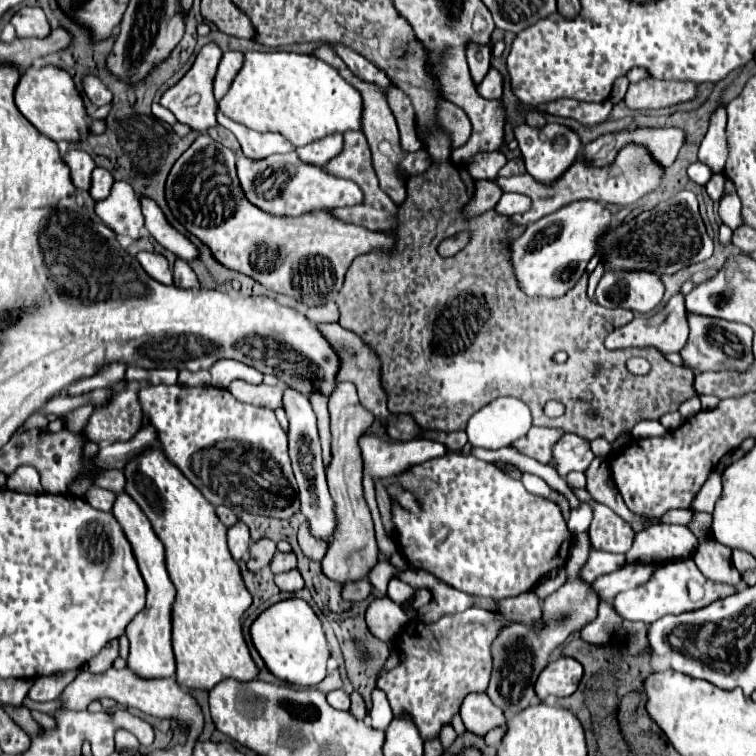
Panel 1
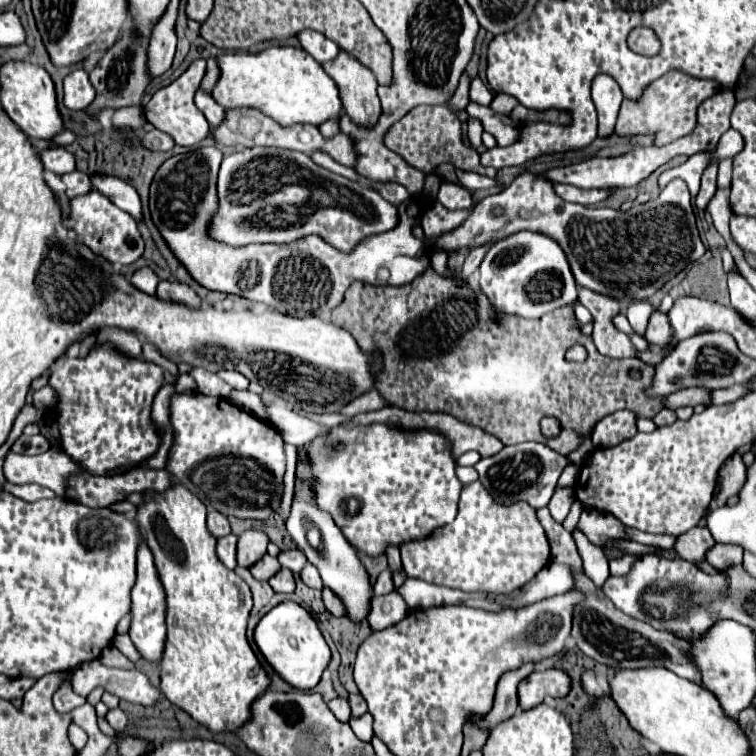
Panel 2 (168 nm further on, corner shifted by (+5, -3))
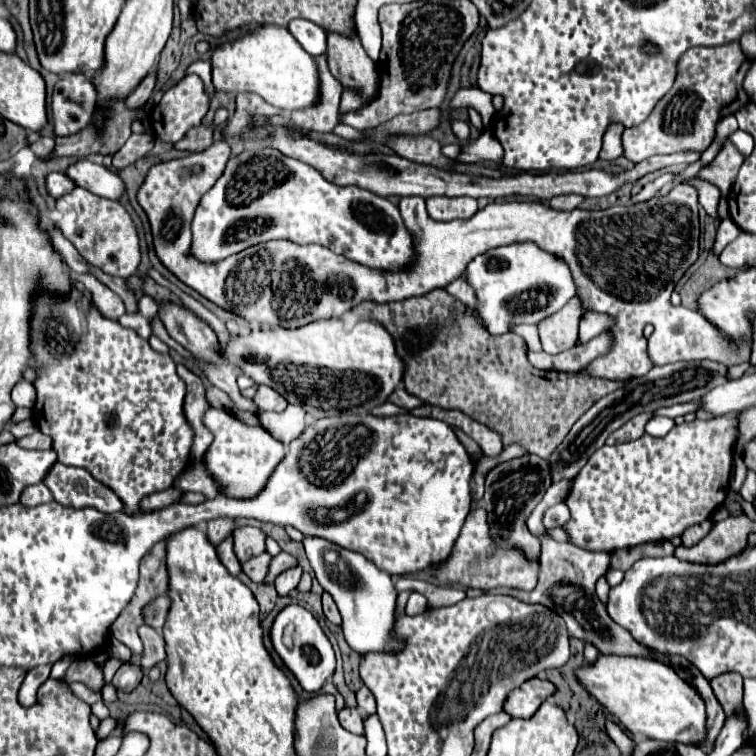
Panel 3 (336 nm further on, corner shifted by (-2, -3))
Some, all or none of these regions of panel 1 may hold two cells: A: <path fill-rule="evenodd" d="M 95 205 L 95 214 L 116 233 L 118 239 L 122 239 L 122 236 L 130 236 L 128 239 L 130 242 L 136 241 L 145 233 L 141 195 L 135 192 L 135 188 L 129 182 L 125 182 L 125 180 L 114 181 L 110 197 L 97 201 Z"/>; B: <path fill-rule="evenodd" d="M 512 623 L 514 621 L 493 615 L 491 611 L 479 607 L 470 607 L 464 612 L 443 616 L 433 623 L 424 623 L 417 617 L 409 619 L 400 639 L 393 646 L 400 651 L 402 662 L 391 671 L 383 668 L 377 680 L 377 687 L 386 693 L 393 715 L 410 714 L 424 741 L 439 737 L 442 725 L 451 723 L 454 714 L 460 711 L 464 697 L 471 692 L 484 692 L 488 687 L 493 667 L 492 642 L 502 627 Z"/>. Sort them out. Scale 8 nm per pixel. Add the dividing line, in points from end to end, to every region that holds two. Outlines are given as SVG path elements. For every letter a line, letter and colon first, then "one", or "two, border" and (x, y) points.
A: one
B: one

